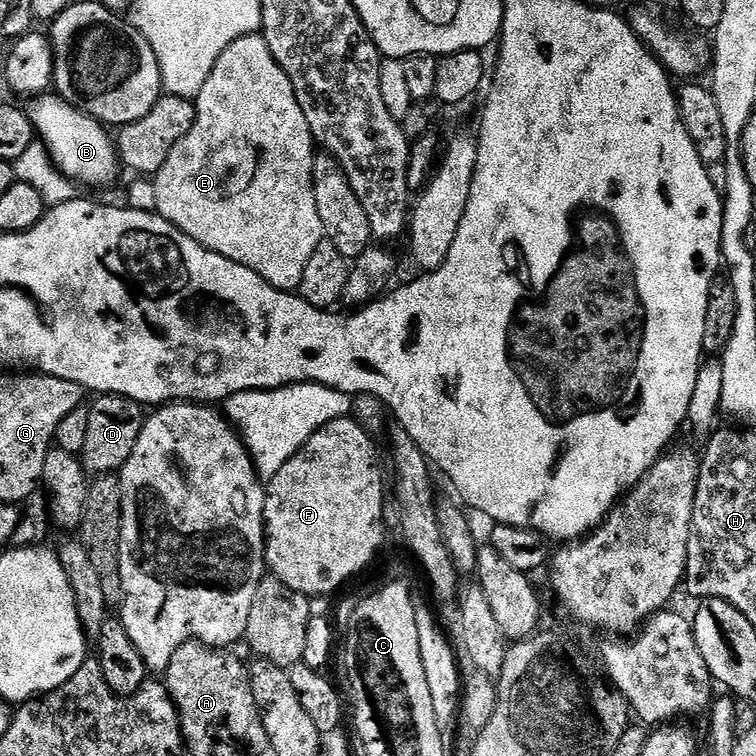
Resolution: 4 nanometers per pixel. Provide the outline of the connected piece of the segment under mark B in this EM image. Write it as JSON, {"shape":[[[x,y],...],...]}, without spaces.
{"shape":[[[40,94],[35,97],[32,105],[27,105],[28,117],[32,119],[32,127],[35,128],[38,140],[48,148],[52,161],[60,173],[68,177],[77,185],[89,184],[92,188],[104,188],[116,180],[116,175],[122,172],[120,154],[116,151],[115,139],[110,135],[109,129],[95,120],[93,116],[87,116],[85,112],[78,111],[72,104],[66,103],[61,96],[55,94]]]}

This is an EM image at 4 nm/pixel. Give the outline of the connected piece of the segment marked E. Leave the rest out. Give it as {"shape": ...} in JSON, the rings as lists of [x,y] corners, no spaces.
{"shape":[[[263,35],[243,36],[230,46],[226,46],[210,78],[206,78],[206,86],[202,86],[202,90],[194,97],[194,103],[196,121],[190,134],[186,134],[186,138],[182,138],[182,142],[178,142],[174,150],[170,150],[166,158],[166,166],[162,166],[162,170],[158,170],[154,177],[154,189],[157,194],[155,211],[169,220],[175,228],[182,230],[190,238],[194,238],[194,242],[206,246],[206,250],[214,250],[214,254],[222,254],[222,258],[233,260],[242,266],[250,266],[254,274],[266,278],[266,282],[270,282],[270,286],[278,290],[296,292],[302,282],[302,274],[306,274],[306,262],[310,262],[314,250],[318,250],[318,246],[326,240],[322,218],[318,218],[318,206],[314,202],[314,182],[312,181],[318,148],[313,141],[310,126],[306,122],[306,114],[302,114],[302,106],[298,106],[294,86],[286,70],[282,70],[274,54],[270,54],[270,46],[264,41]]]}

